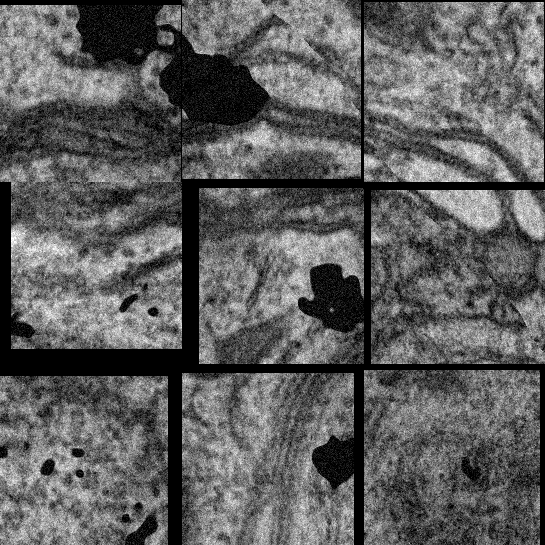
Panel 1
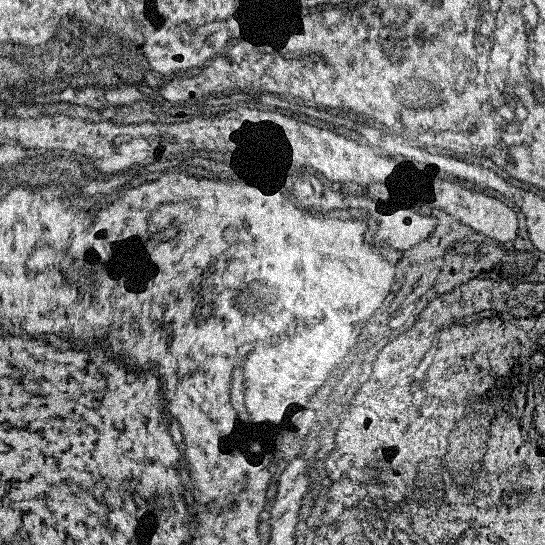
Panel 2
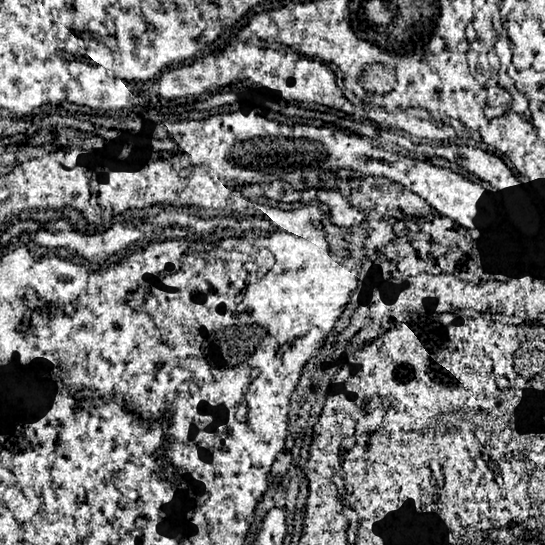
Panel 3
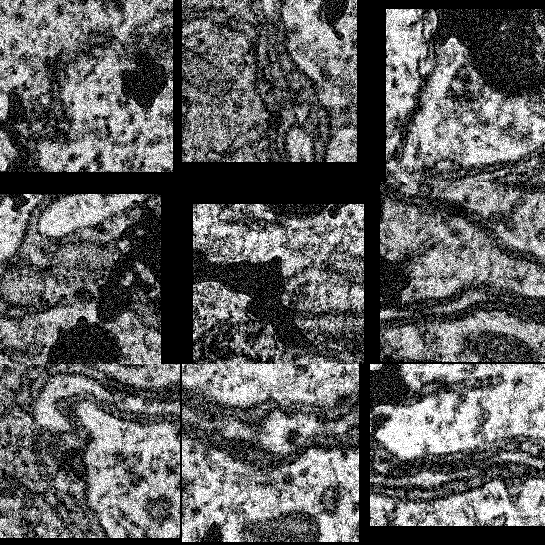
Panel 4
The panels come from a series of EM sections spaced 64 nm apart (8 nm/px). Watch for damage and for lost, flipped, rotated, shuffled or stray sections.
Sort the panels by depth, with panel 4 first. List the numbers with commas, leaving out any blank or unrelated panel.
4, 3, 1, 2

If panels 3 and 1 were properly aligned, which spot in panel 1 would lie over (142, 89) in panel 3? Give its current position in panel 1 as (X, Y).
(165, 120)

